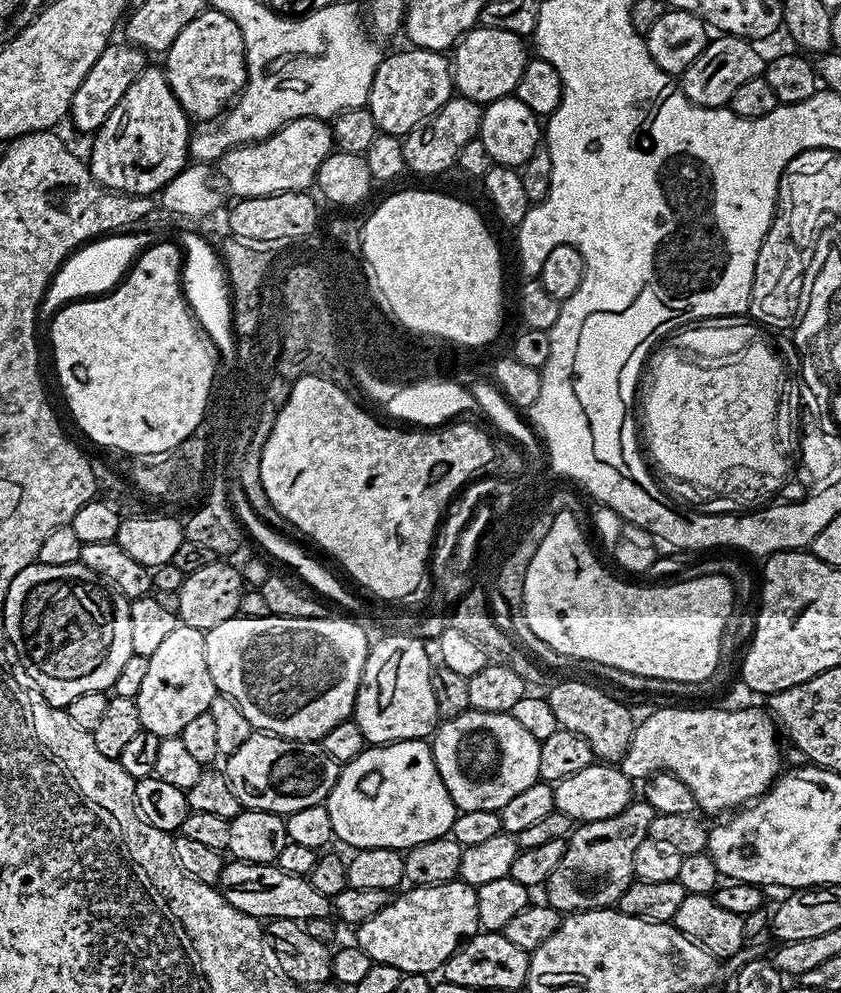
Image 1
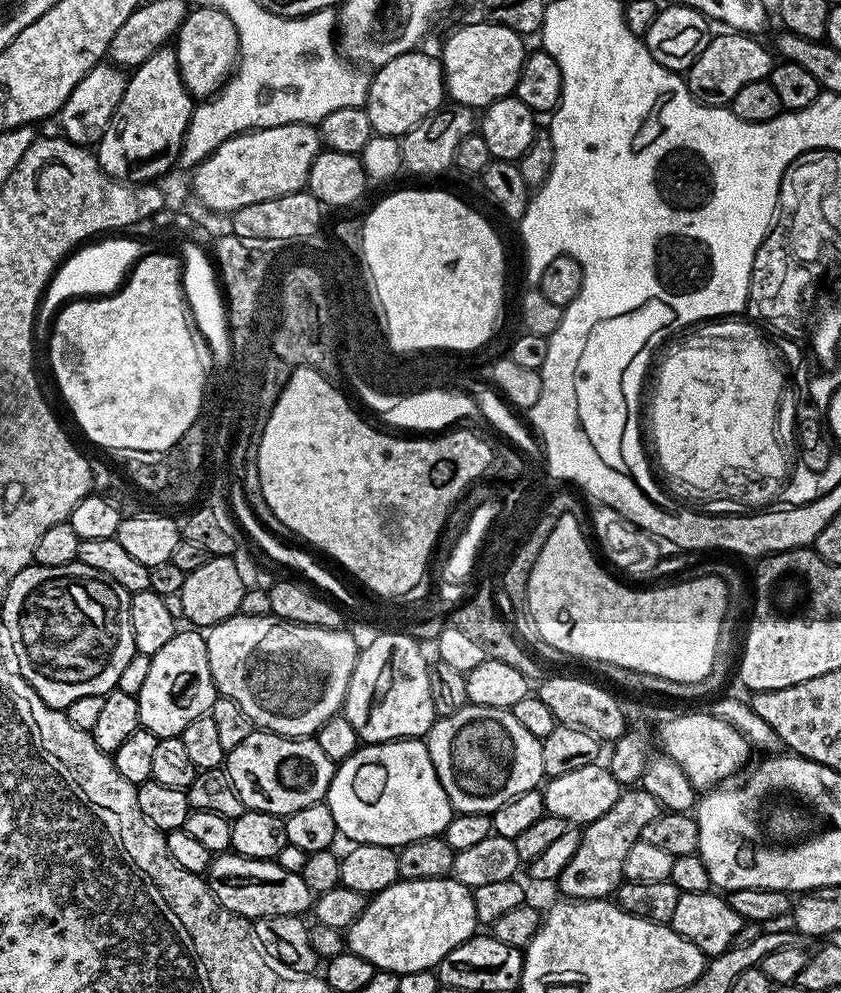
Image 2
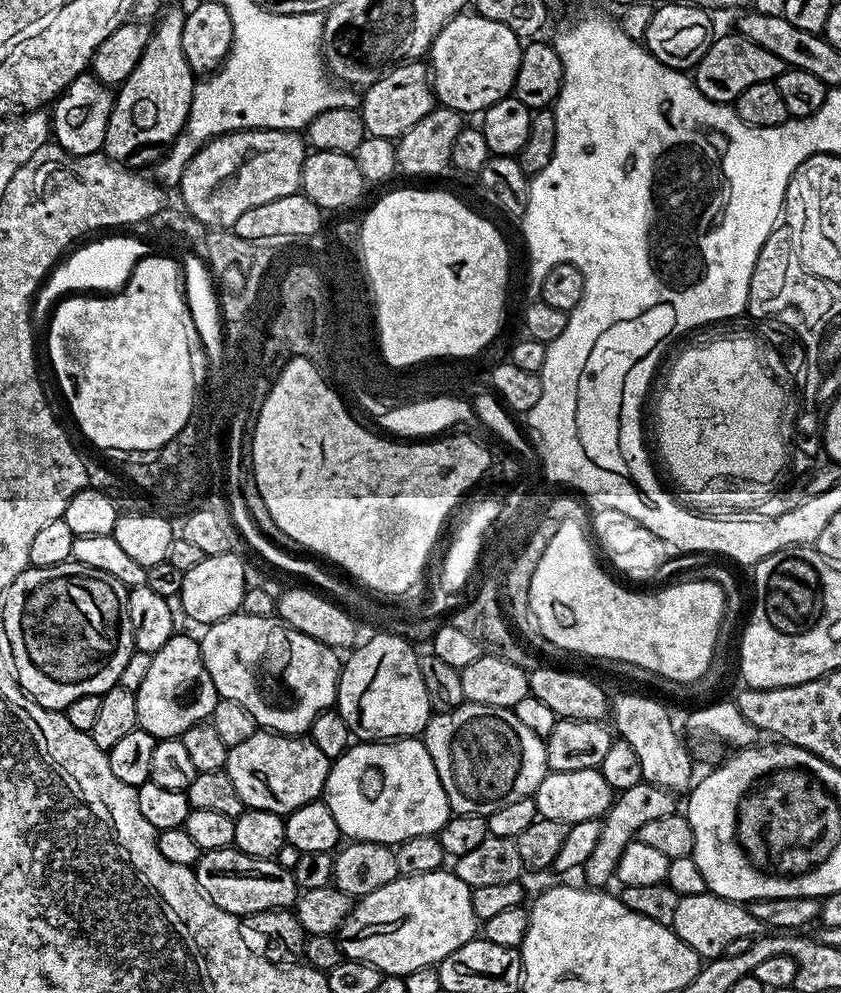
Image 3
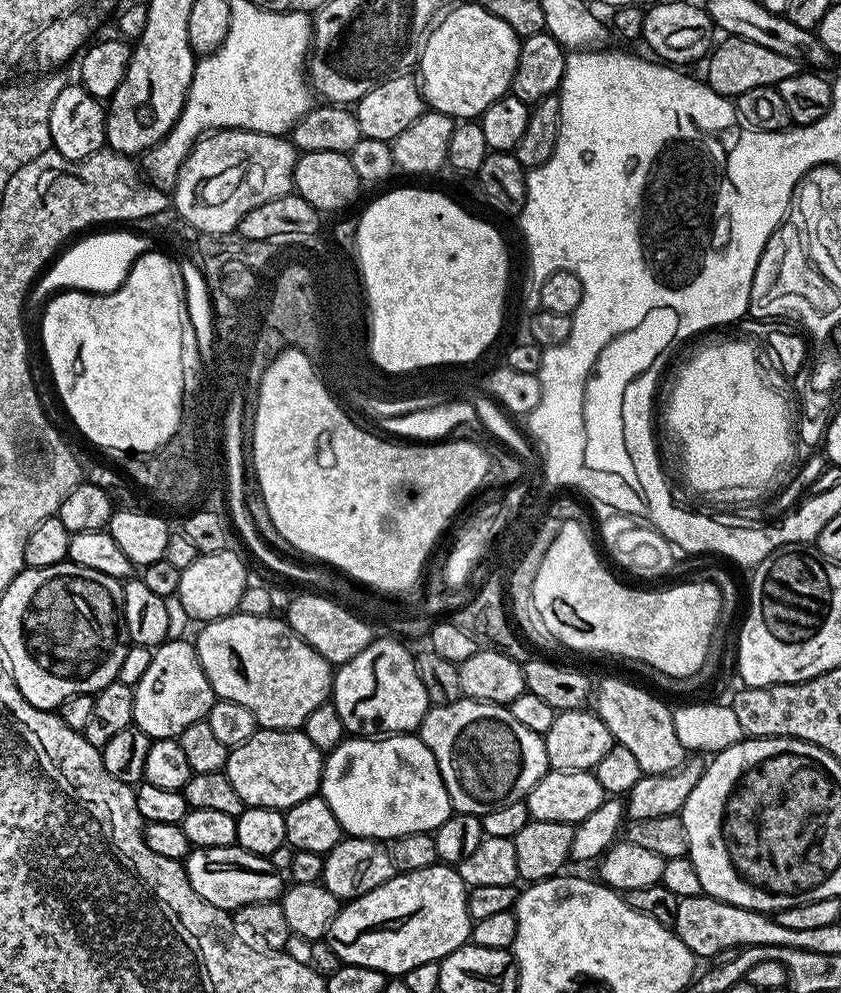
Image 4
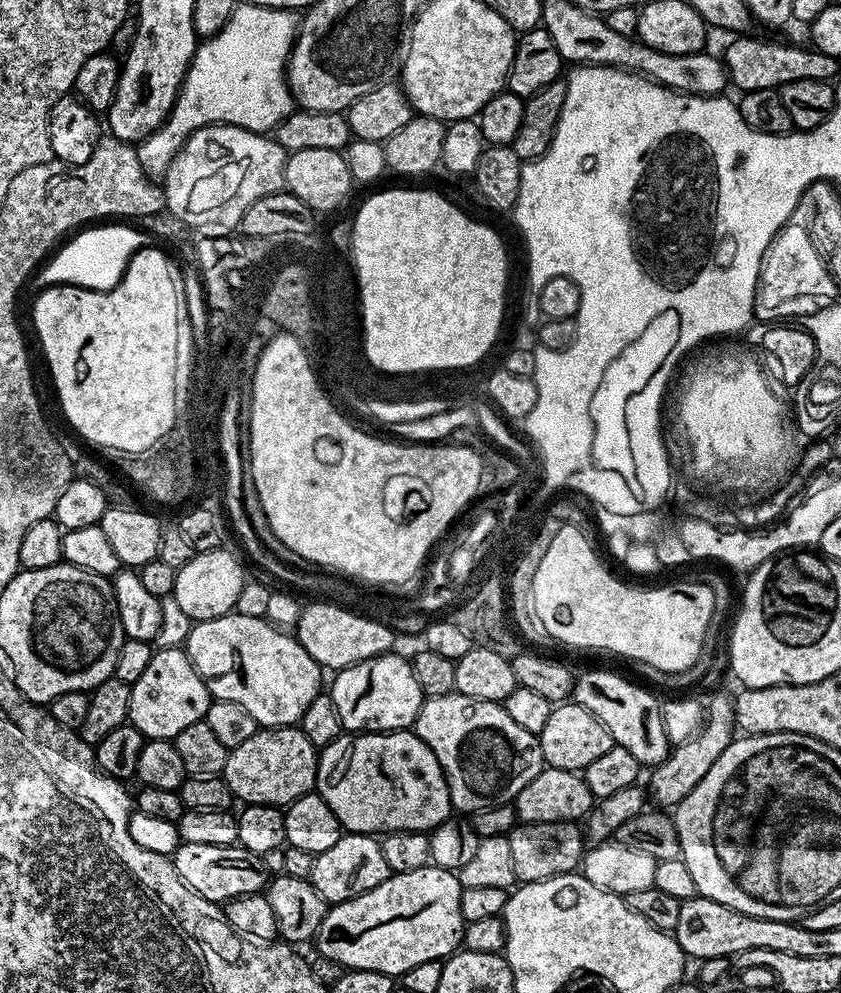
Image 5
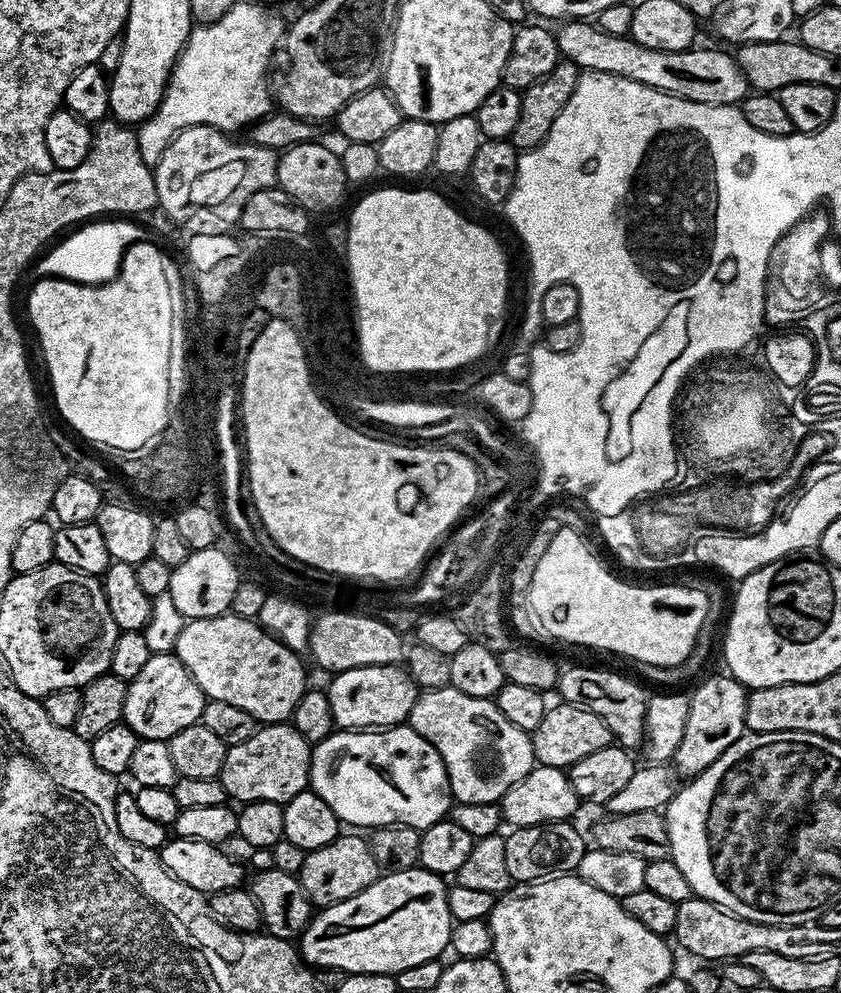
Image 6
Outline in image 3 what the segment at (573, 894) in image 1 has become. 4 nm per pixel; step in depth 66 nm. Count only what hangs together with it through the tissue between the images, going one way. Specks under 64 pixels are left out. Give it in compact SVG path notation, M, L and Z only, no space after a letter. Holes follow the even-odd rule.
M639 783L629 788L623 789L613 799L611 808L608 809L600 825L598 834L598 846L594 846L594 854L584 863L582 875L591 887L600 890L608 883L613 883L618 858L622 858L622 850L636 839L638 830L646 826L646 822L654 822L654 818L666 818L666 814L674 814L678 811L676 805L677 797L664 788L659 788L653 784Z

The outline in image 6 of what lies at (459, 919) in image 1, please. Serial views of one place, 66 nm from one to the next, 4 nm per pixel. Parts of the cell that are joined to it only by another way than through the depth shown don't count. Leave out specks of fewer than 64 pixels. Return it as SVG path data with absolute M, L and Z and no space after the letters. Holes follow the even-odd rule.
M407 868L401 872L381 875L366 890L337 904L321 907L313 915L308 927L298 937L298 951L305 964L313 969L340 968L345 974L354 972L387 972L395 974L421 962L443 957L452 942L454 921L448 901L449 885L445 877L421 868Z

